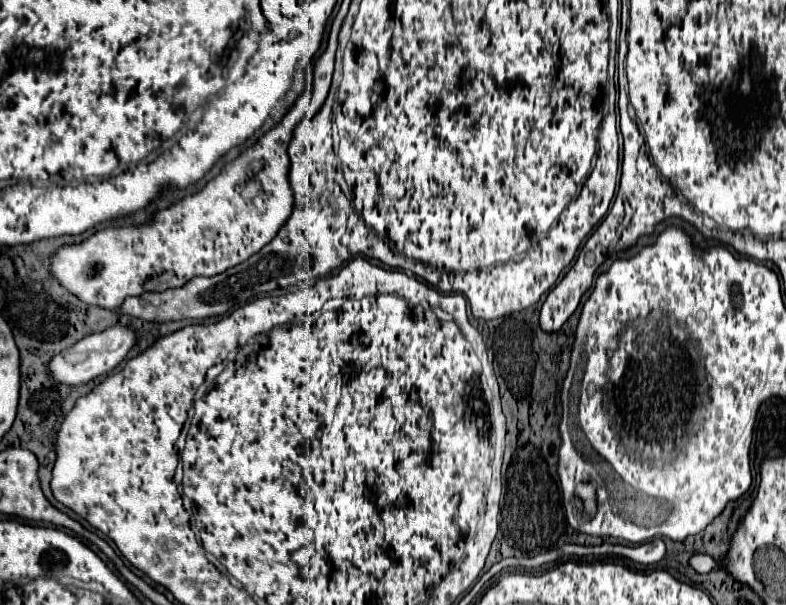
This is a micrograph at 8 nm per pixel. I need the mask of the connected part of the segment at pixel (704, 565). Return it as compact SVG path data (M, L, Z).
M694 554L690 560L688 560L688 564L696 570L696 572L710 572L716 564L712 562L712 558L710 556L698 556L698 554Z

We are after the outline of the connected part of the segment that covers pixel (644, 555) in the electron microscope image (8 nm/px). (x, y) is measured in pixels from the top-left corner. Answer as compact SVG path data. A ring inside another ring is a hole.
M660 538L644 542L640 546L625 546L622 544L610 544L607 542L598 545L598 554L616 554L616 556L626 556L632 562L638 564L656 564L664 558L666 546Z

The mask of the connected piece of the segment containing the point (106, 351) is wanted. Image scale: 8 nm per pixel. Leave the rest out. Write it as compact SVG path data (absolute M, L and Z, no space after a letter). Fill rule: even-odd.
M114 326L114 328L104 330L104 332L86 336L80 342L76 342L74 346L70 346L68 350L56 354L48 362L48 374L56 384L68 384L68 386L86 384L86 382L114 370L126 358L128 350L134 346L134 342L136 342L134 332L128 328L122 328L122 326Z

